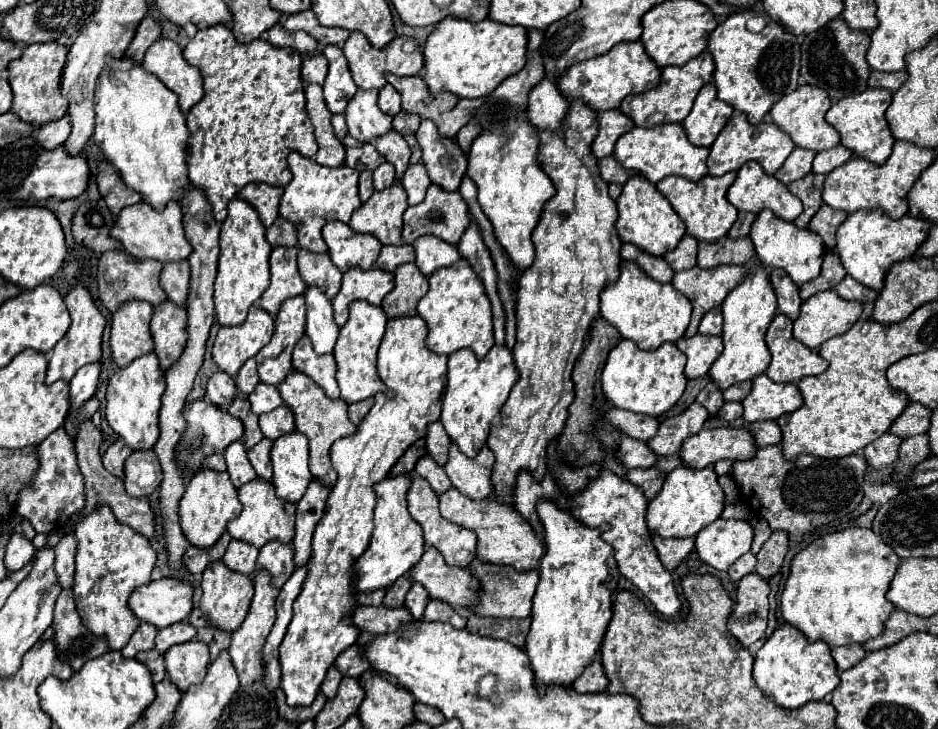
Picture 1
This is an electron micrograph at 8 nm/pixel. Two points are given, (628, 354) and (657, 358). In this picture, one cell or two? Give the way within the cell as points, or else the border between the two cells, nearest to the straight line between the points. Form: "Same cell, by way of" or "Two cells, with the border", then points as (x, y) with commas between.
Same cell, by way of (622, 369), (633, 369), (643, 359)

